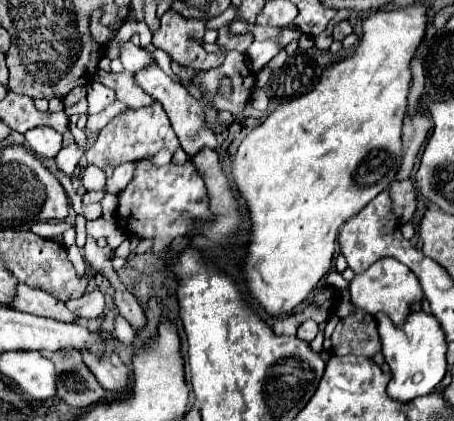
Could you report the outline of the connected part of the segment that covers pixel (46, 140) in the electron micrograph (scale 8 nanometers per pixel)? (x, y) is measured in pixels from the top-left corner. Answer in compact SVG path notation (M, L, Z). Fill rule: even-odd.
M35 127L25 133L29 147L45 157L55 157L61 149L61 135L51 127Z

